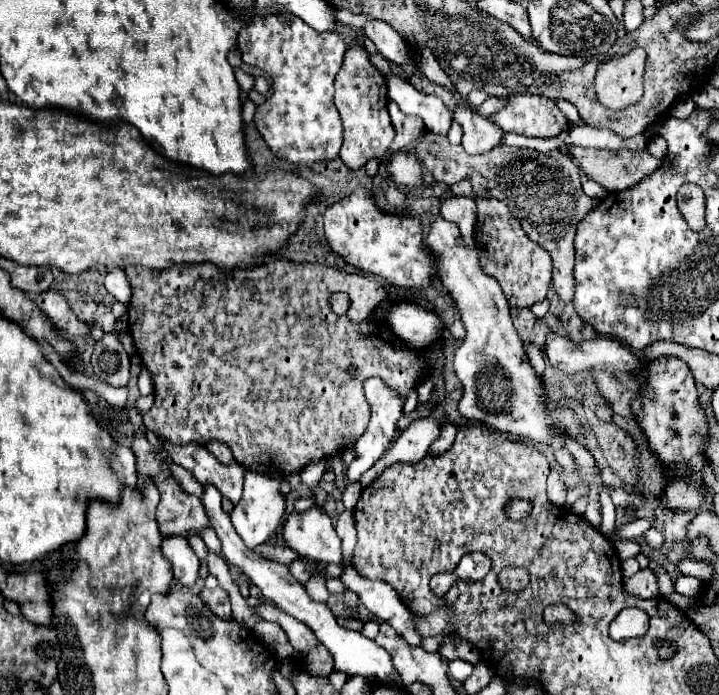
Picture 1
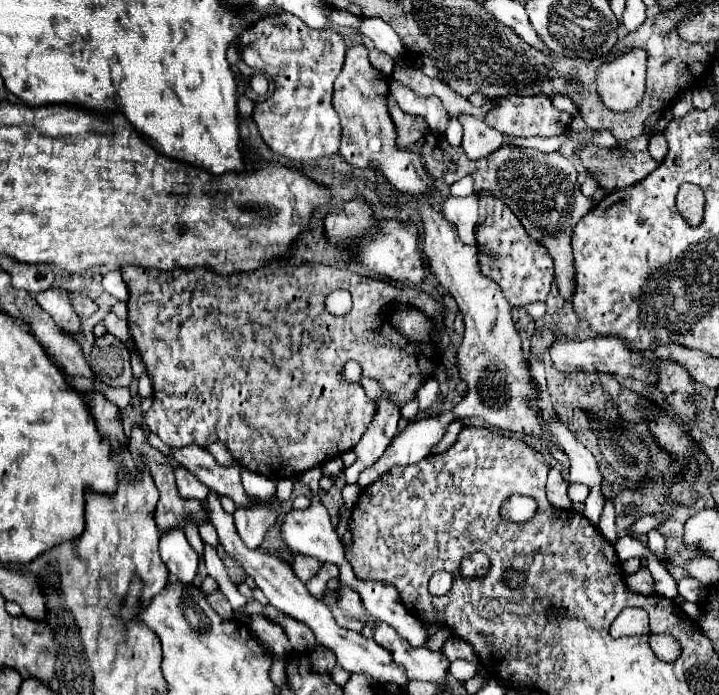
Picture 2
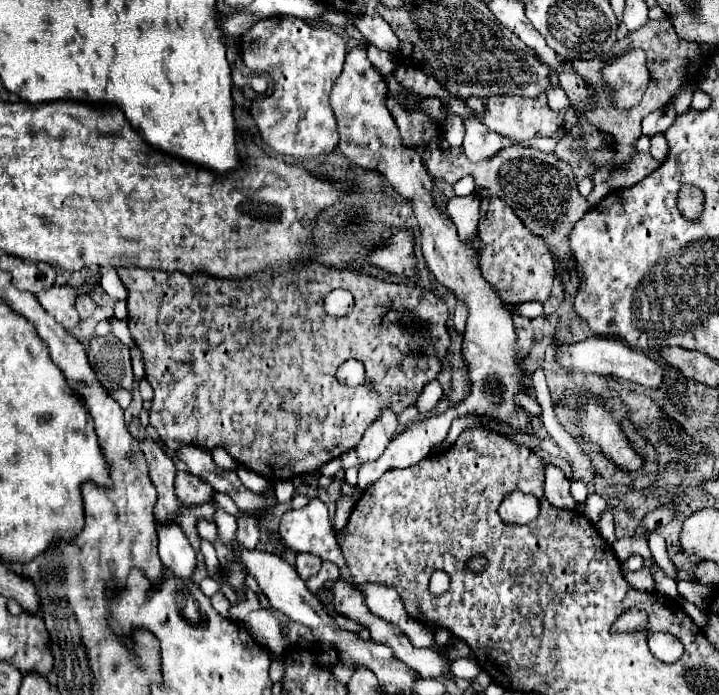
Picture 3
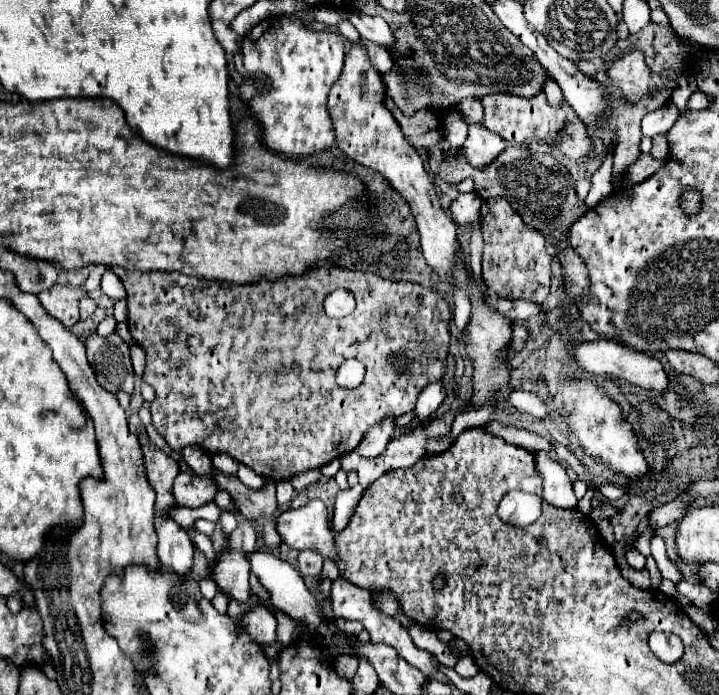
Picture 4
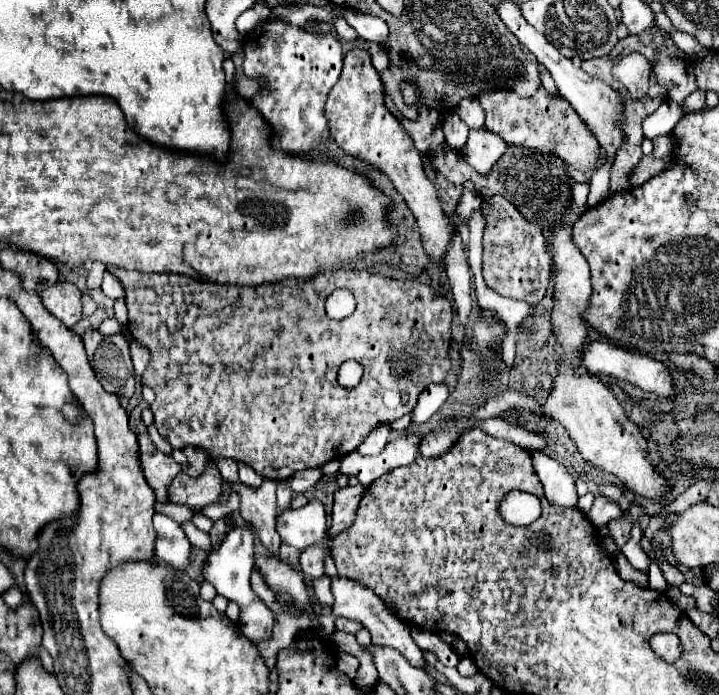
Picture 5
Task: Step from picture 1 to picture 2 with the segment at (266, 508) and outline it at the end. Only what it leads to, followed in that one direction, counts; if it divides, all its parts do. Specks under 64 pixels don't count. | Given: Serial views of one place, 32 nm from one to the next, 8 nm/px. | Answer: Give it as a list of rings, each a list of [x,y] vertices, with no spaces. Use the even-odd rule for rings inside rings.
[[[242,470],[242,484],[248,498],[254,502],[246,508],[236,508],[234,524],[248,548],[258,548],[268,530],[280,518],[280,500],[276,496],[276,480]]]

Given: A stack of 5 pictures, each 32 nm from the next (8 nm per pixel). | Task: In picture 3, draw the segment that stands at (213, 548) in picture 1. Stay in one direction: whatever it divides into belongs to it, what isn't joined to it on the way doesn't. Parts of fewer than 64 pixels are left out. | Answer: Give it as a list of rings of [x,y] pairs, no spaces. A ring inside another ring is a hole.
[[[198,520],[198,534],[208,540],[208,542],[216,542],[218,534],[216,534],[216,524],[214,522],[208,522],[208,520]]]

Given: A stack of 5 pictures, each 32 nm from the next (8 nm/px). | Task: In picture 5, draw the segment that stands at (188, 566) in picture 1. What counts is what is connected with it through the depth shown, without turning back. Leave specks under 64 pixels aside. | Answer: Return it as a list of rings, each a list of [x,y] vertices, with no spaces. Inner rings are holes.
[[[156,514],[154,530],[158,536],[156,538],[156,558],[162,564],[172,566],[174,570],[186,570],[190,566],[192,544],[186,538],[180,524],[164,514]]]

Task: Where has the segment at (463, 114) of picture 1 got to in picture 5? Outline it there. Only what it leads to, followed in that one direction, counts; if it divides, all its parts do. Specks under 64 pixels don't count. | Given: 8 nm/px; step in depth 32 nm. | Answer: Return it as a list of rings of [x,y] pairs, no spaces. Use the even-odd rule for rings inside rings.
[[[470,128],[468,142],[462,150],[466,162],[480,174],[488,174],[492,164],[506,152],[508,144],[486,128]]]

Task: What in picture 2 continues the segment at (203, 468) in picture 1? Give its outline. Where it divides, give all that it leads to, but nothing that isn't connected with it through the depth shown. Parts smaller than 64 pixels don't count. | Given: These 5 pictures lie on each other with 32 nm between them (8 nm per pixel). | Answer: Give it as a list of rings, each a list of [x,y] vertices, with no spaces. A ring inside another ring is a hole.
[[[190,444],[184,448],[172,448],[172,458],[182,464],[186,470],[190,470],[202,484],[208,488],[214,488],[218,494],[228,496],[234,500],[236,506],[246,506],[248,498],[244,496],[240,472],[242,468],[238,464],[232,466],[220,466],[214,456],[200,448],[198,444]]]

